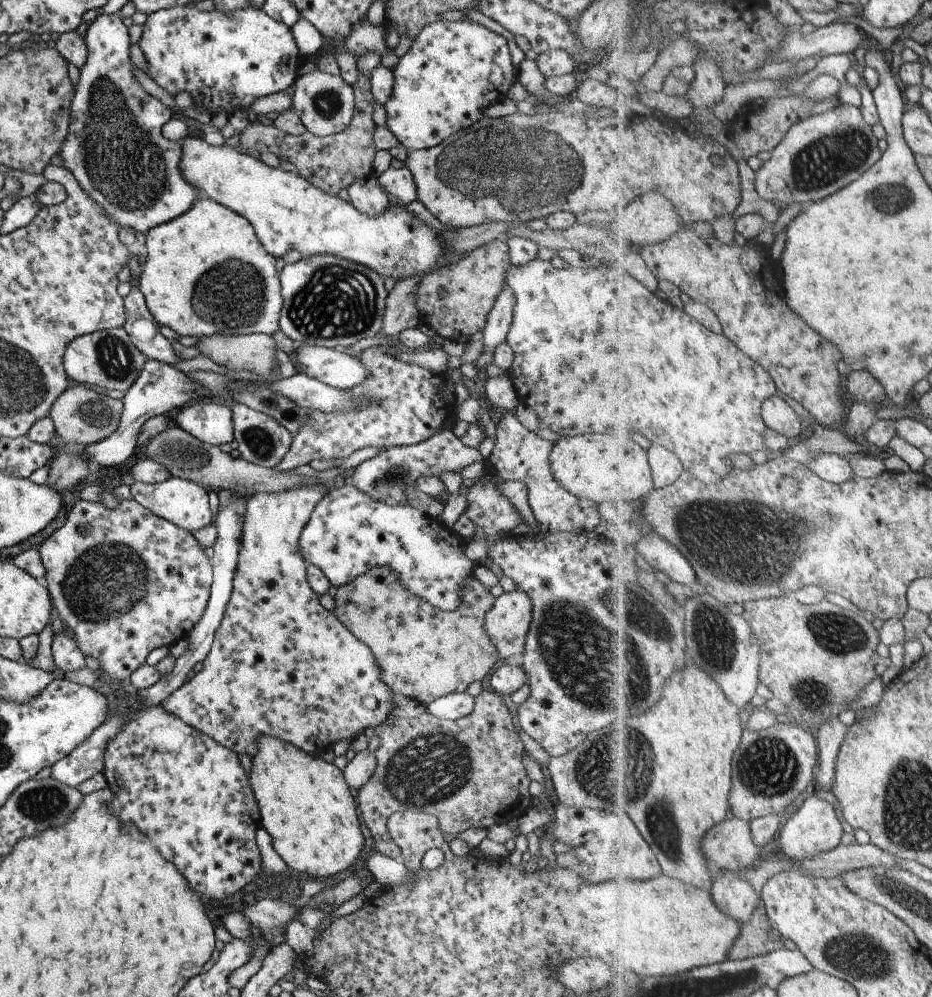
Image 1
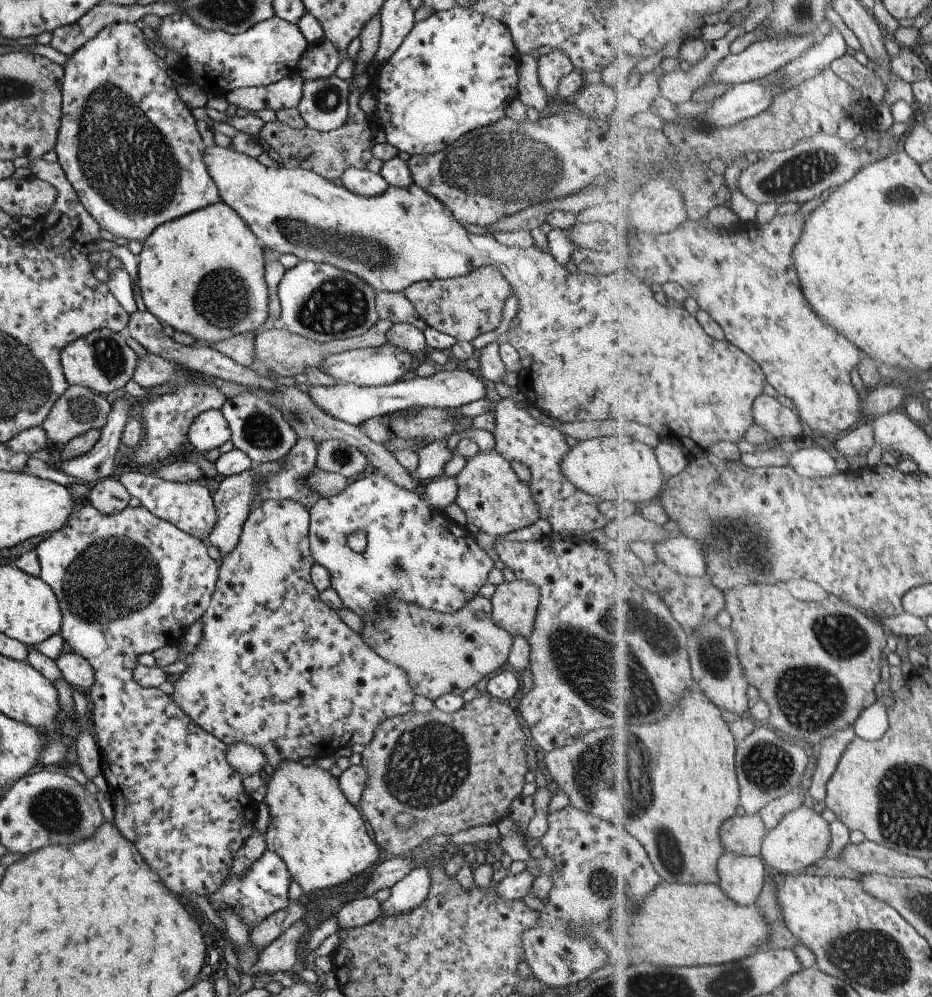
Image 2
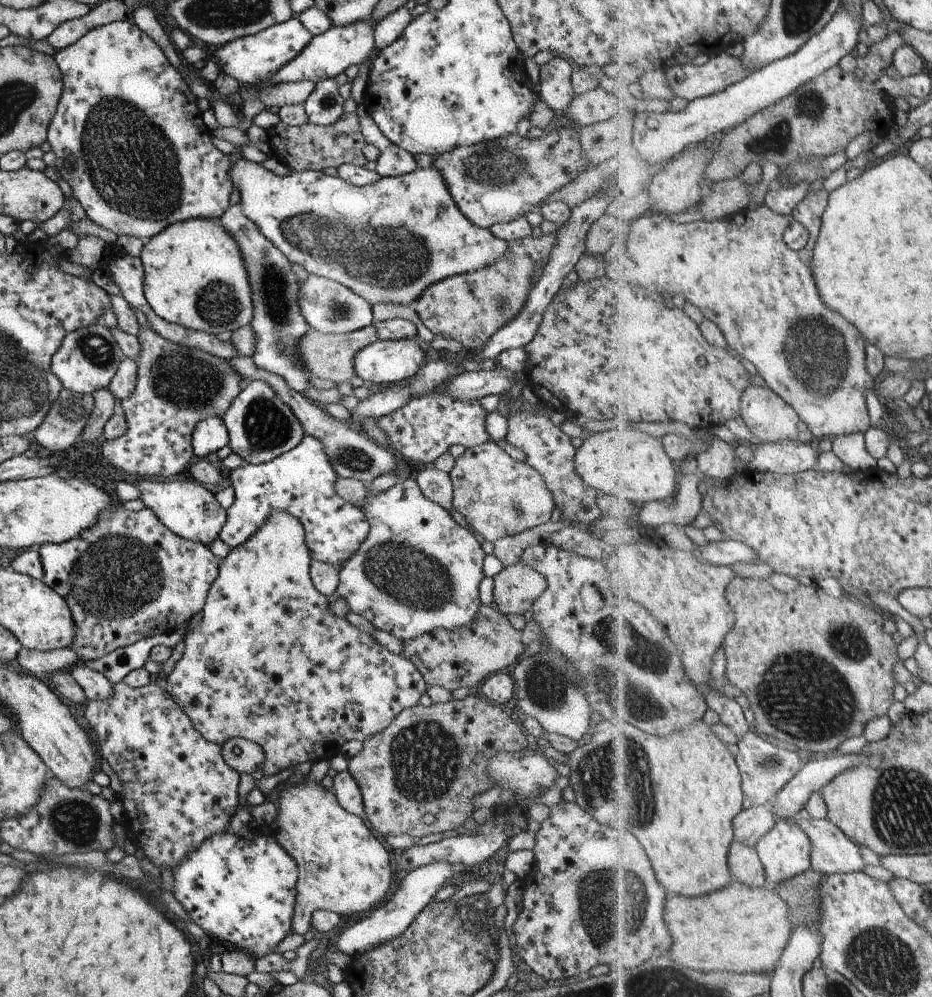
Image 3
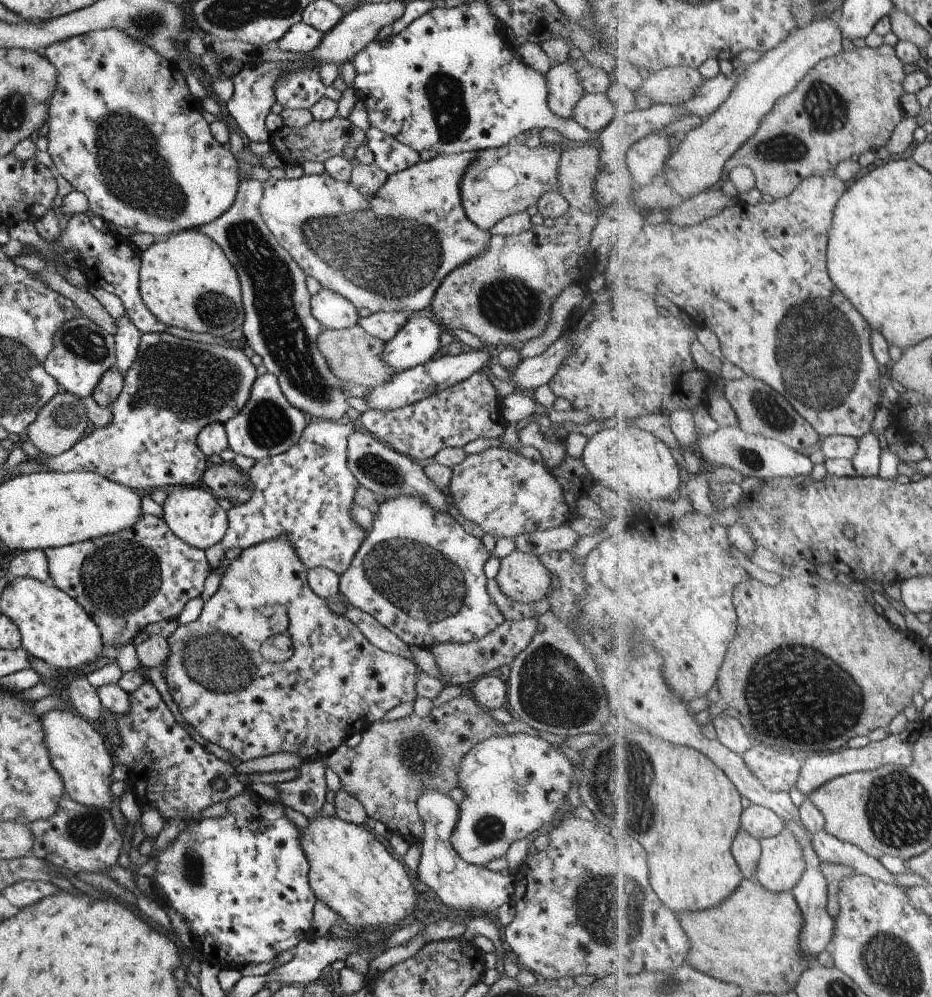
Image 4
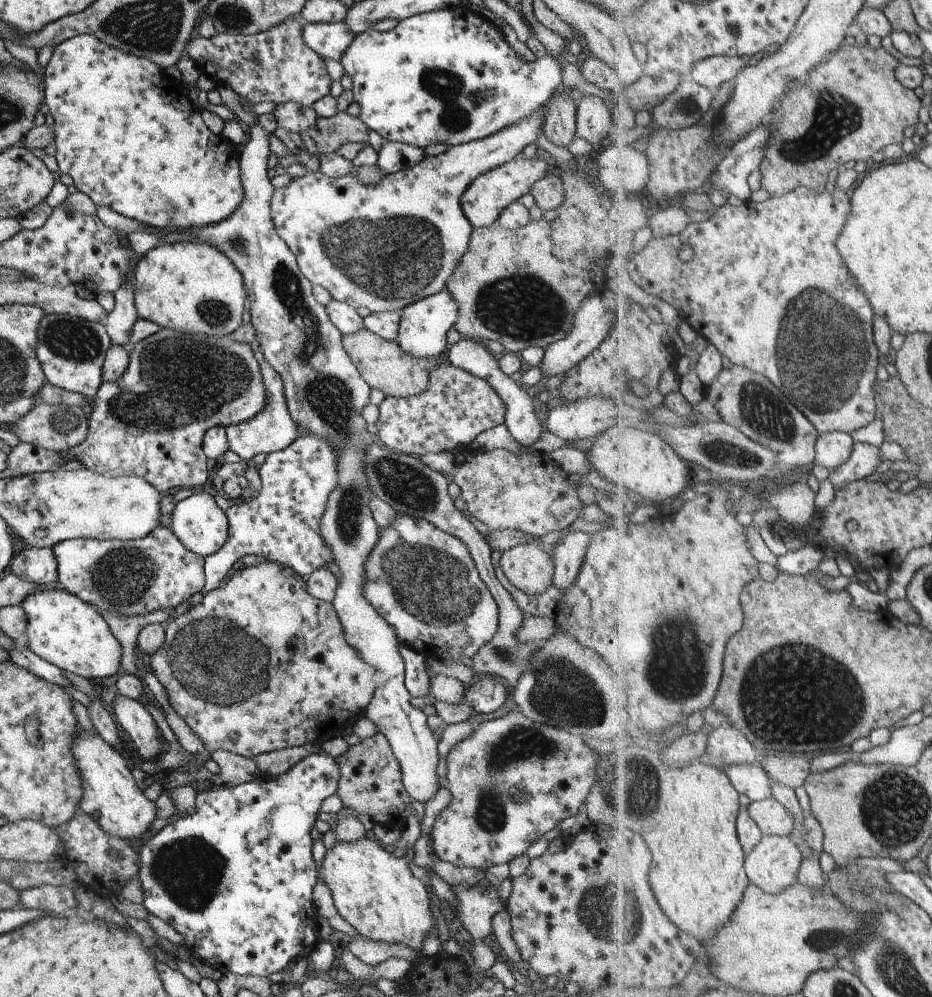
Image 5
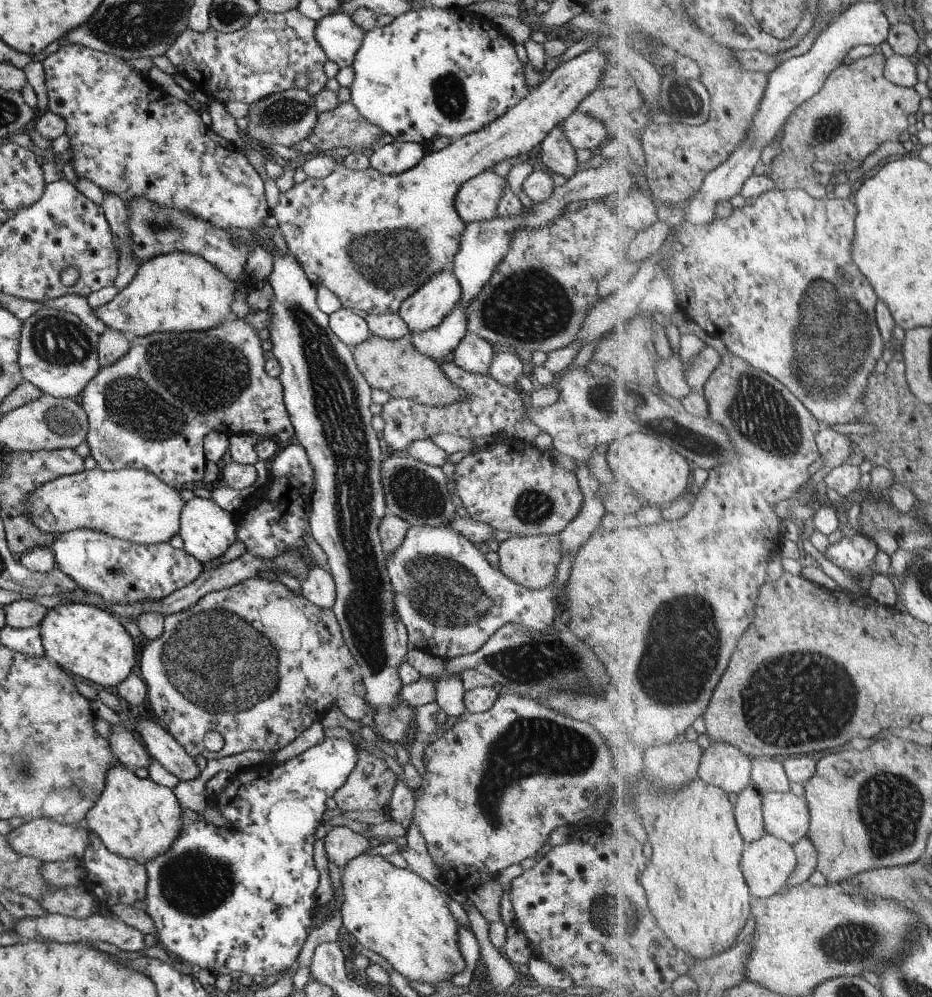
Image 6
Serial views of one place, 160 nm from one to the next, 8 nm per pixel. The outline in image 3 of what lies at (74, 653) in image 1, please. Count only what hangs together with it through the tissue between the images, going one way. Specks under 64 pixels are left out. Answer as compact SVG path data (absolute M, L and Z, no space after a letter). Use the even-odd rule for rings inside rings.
M78 661L68 669L71 678L77 682L79 688L83 690L87 701L105 700L113 692L113 684L107 680L103 674L93 672L85 666L83 661Z

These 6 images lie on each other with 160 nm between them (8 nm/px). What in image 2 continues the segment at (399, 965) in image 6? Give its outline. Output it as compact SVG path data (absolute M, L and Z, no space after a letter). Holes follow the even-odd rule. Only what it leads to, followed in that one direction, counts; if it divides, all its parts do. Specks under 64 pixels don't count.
M279 762L274 768L268 784L261 789L263 803L267 805L269 824L265 830L265 844L269 851L275 852L287 868L291 879L300 887L301 894L317 894L329 890L333 886L345 884L359 876L370 872L379 859L379 848L367 834L362 817L357 808L351 806L341 794L338 778L334 778L327 770L319 766L302 766L300 762ZM295 920L285 932L281 932L275 940L271 940L259 952L255 964L249 971L250 976L257 976L259 972L271 975L277 971L290 974L297 967L296 955L299 940L308 936L309 933L307 923Z

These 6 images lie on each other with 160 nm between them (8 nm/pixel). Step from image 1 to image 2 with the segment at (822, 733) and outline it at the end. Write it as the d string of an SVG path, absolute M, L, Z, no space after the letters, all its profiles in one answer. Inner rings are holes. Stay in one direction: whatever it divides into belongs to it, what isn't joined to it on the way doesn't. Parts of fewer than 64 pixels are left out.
M853 727L845 728L835 732L833 736L825 738L821 746L816 748L817 767L813 772L811 786L808 790L809 796L814 803L825 801L828 794L828 785L837 771L839 762L847 750L847 746L856 738Z

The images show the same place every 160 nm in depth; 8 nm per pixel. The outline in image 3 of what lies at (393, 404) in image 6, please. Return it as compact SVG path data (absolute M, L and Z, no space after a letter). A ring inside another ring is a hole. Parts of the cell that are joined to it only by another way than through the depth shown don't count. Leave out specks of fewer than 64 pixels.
M439 389L409 400L403 408L381 416L377 424L387 434L392 452L412 466L424 467L431 465L451 445L467 449L487 442L490 439L484 426L487 415L479 400L453 400L445 390Z

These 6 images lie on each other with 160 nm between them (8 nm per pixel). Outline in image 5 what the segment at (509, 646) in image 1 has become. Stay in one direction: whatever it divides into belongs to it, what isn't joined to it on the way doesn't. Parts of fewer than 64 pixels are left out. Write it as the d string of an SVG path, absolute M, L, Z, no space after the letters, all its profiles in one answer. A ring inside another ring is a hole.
M535 543L517 544L501 551L498 568L511 586L525 594L540 594L552 584L552 556Z

